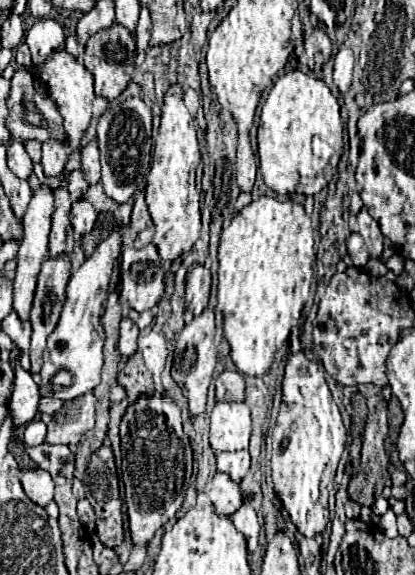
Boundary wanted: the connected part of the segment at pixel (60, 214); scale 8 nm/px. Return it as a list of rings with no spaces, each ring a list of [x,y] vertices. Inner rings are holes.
[[[63,173],[61,183],[53,189],[55,195],[55,211],[51,221],[51,235],[49,235],[49,255],[71,253],[73,249],[73,227],[69,223],[69,191],[67,191],[67,173]]]

